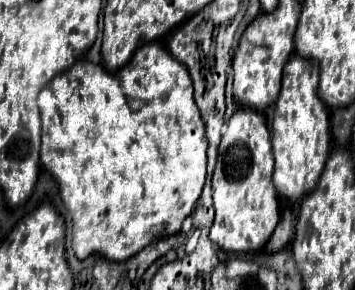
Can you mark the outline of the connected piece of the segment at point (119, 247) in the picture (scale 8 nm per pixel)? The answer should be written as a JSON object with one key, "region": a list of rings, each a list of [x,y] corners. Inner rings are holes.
{"region":[[[148,42],[148,44],[140,46],[136,50],[136,54],[132,56],[132,60],[122,70],[112,72],[112,74],[110,74],[110,70],[106,70],[100,64],[92,64],[88,60],[78,60],[68,72],[60,74],[60,78],[56,76],[54,80],[48,82],[48,86],[44,90],[41,90],[40,96],[38,96],[38,108],[40,108],[41,115],[40,164],[58,182],[60,198],[72,216],[72,248],[74,248],[78,260],[86,260],[90,254],[100,254],[106,260],[124,262],[124,260],[132,258],[134,254],[138,254],[138,250],[142,250],[144,246],[154,242],[154,238],[166,238],[166,236],[174,236],[180,232],[182,222],[186,216],[192,214],[192,210],[202,194],[204,180],[206,180],[208,138],[206,138],[204,122],[200,118],[200,110],[198,110],[192,94],[194,94],[194,88],[192,88],[186,66],[182,66],[182,62],[178,62],[158,42]]]}

